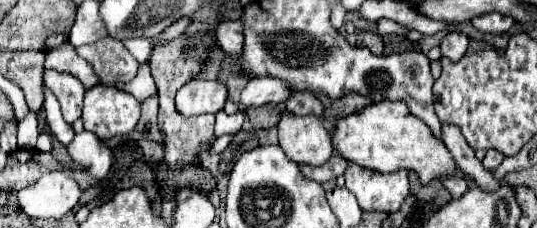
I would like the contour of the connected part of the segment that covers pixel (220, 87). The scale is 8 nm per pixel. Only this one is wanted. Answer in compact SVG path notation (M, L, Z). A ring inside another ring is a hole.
M189 81L177 91L177 111L181 115L219 113L225 105L227 87L219 81Z

